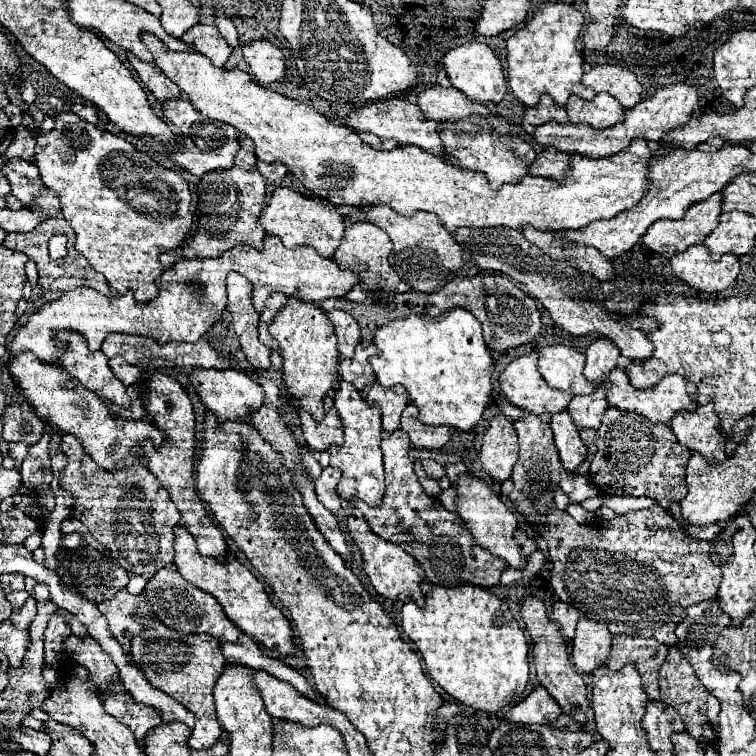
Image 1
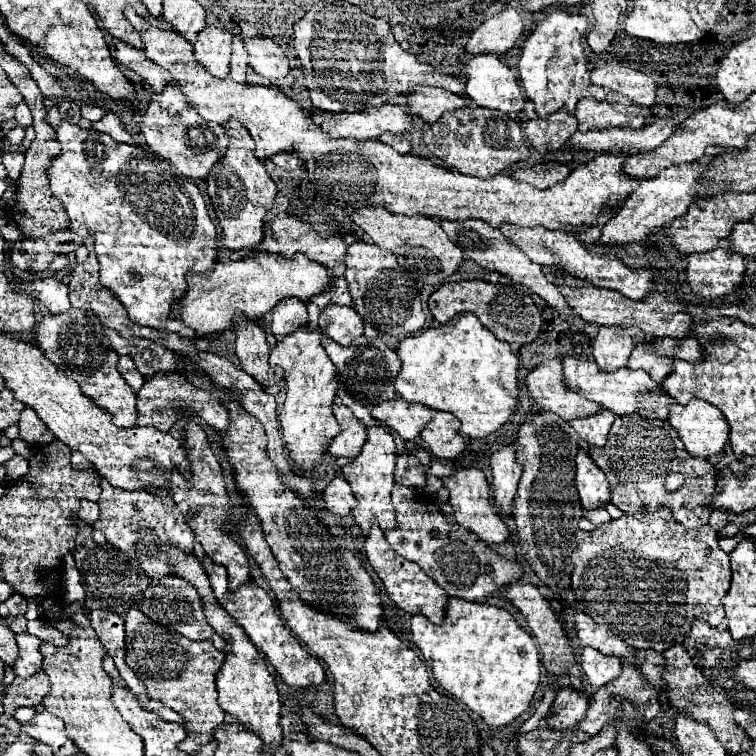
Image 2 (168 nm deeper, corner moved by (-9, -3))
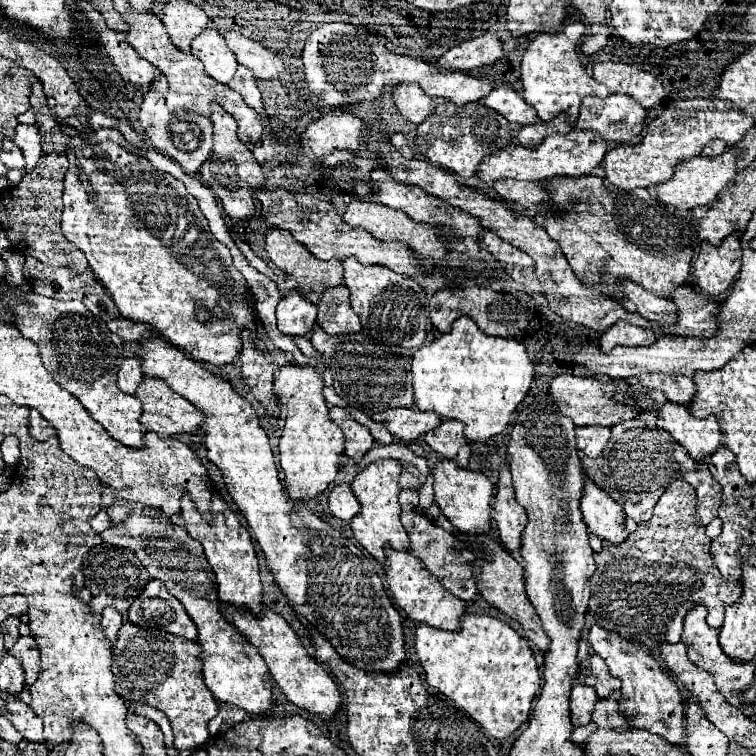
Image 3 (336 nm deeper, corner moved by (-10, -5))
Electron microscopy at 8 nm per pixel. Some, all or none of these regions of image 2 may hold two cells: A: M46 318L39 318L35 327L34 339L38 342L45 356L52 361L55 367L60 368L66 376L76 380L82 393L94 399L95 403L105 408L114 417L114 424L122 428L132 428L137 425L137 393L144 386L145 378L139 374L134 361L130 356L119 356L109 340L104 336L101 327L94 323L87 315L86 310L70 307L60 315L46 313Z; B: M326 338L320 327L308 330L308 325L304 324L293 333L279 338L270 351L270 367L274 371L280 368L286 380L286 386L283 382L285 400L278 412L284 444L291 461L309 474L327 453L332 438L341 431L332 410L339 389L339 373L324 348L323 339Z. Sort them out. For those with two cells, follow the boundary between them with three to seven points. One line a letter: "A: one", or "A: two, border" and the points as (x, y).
A: two, border (119, 356), (116, 362), (117, 370), (136, 393)
B: one

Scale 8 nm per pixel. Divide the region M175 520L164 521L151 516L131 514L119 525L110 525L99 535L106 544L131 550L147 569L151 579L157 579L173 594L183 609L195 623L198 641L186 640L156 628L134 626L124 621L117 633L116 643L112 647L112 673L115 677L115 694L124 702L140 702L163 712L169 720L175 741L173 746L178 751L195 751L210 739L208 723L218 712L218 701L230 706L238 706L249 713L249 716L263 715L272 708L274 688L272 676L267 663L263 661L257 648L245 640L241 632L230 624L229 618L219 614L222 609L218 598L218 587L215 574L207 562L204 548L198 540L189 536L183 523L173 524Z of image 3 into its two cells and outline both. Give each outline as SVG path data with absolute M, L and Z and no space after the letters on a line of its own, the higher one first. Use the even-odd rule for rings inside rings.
M131 514L119 525L110 525L99 535L106 544L111 546L123 547L131 550L141 562L141 565L147 569L151 579L157 579L167 588L167 591L173 594L183 609L195 623L198 633L198 643L201 645L199 657L202 663L203 681L208 690L215 696L218 701L225 702L230 706L238 706L249 713L249 716L263 715L272 708L273 693L271 686L274 688L272 676L268 670L267 663L263 661L257 648L245 640L241 632L230 624L229 618L219 614L219 608L222 609L218 598L218 587L215 574L207 562L204 548L198 540L189 536L183 523L173 524L175 520L164 521L151 516Z
M124 621L117 633L116 643L112 647L112 673L115 677L115 694L124 702L140 702L163 712L169 720L175 741L173 746L178 751L195 751L210 739L208 723L218 712L218 700L205 686L203 681L202 663L199 657L201 645L198 641L186 640L156 628L134 626Z

